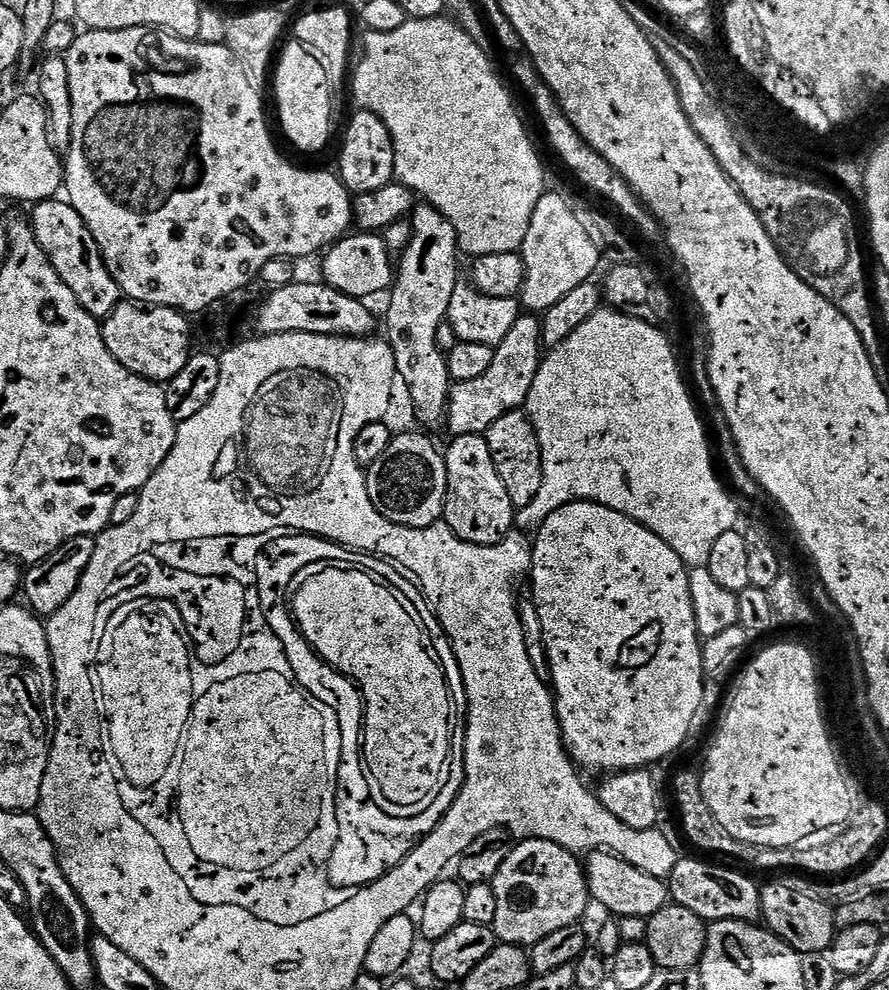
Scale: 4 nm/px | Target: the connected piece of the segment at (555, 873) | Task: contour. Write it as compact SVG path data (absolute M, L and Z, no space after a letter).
M545 840L519 841L490 883L494 898L498 898L498 912L490 927L502 944L531 946L542 942L546 934L577 923L590 905L581 861L567 848Z

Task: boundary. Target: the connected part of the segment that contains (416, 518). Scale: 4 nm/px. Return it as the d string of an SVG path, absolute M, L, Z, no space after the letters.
M396 436L384 449L380 452L380 457L373 462L372 465L367 465L366 475L368 477L368 493L370 494L370 502L374 502L374 510L378 510L378 514L382 514L382 518L386 518L390 522L394 522L398 526L406 526L407 528L429 528L431 524L441 523L444 515L444 494L446 492L445 466L443 455L436 454L432 456L432 452L428 449L428 440L424 436Z

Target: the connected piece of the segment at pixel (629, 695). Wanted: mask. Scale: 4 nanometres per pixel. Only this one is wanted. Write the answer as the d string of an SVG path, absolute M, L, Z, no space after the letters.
M575 500L573 504L562 506L558 510L554 510L546 518L546 522L541 524L538 531L535 533L534 543L532 544L532 566L530 569L530 581L532 580L532 593L530 599L537 608L538 619L541 623L541 634L544 639L545 654L548 656L550 691L556 703L556 717L560 723L560 734L564 737L564 747L571 759L575 761L581 769L589 768L592 772L600 772L599 774L611 774L613 772L628 772L631 768L648 768L656 764L659 760L667 758L671 752L676 752L684 744L684 739L688 736L688 731L692 728L692 723L696 720L696 715L700 712L700 703L704 700L704 683L706 677L704 674L704 649L696 623L694 622L694 602L690 598L690 571L689 565L682 562L682 558L678 558L678 554L674 554L674 550L670 550L670 546L666 546L666 542L662 542L662 538L658 538L658 534L654 534L646 526L639 524L634 518L630 518L626 514L622 514L618 510L610 510L601 504L595 504L589 500Z

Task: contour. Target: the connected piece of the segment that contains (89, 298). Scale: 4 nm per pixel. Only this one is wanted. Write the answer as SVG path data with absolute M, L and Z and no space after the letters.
M53 198L40 201L31 212L30 223L38 238L38 246L42 246L50 258L58 278L70 286L74 298L78 298L78 306L82 306L86 314L101 322L107 320L109 314L121 304L122 293L102 258L98 242L94 242L94 234L90 234L78 210L74 210L67 199Z

